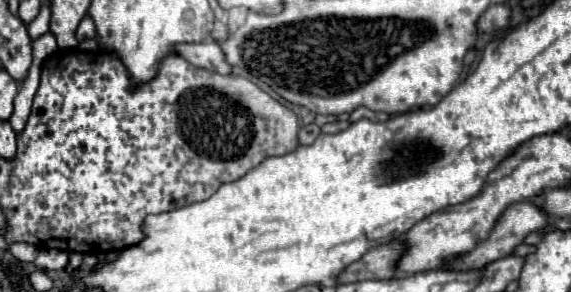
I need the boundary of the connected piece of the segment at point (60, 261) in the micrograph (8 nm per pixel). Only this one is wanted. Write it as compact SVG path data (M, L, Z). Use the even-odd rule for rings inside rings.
M43 249L39 251L34 264L43 271L64 269L68 263L68 253L57 249Z

